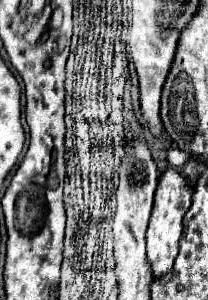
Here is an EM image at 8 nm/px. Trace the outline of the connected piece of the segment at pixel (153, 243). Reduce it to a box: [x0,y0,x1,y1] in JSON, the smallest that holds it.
[147,170,191,278]

